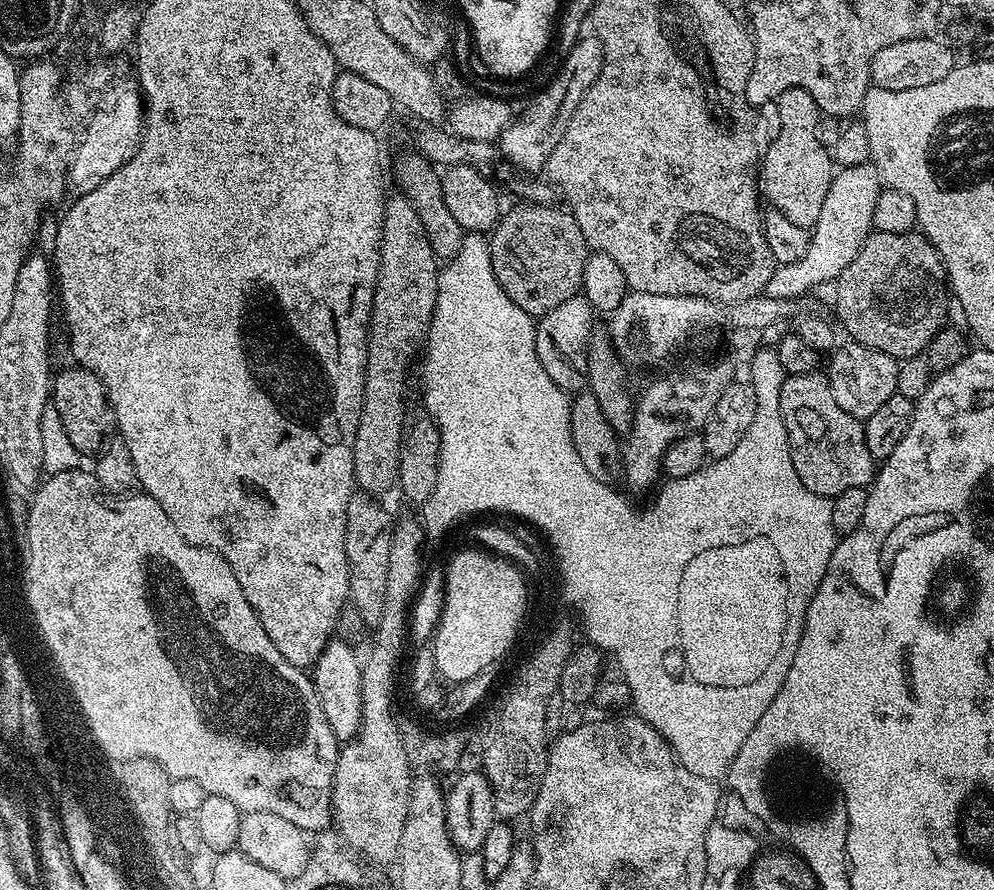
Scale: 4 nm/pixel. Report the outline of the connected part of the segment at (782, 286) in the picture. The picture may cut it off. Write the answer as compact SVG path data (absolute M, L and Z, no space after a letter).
M867 162L853 168L841 167L833 175L830 190L826 190L826 198L822 202L822 214L818 214L818 222L810 229L806 254L798 262L787 266L777 266L770 278L770 282L763 290L763 295L772 299L788 299L796 302L799 301L799 296L804 295L811 288L816 288L819 284L826 283L827 280L828 283L836 281L842 274L842 270L846 270L846 266L850 266L850 262L854 262L854 258L858 258L858 250L862 250L866 238L872 235L874 231L872 227L874 222L874 202L878 202L881 191L882 181L875 164Z

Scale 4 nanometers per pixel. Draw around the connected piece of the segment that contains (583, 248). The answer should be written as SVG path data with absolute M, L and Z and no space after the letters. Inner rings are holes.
M516 202L501 215L490 233L498 286L506 290L506 298L514 306L522 306L533 318L562 306L566 298L578 295L582 286L582 270L590 249L571 211L561 208L551 208L548 202Z

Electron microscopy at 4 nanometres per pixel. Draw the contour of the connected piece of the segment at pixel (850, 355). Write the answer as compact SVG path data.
M855 342L841 343L831 353L828 368L826 364L826 375L828 385L834 394L834 402L846 410L846 414L854 414L854 418L866 421L874 410L882 407L886 398L894 395L896 383L898 382L897 361L892 356L882 354L870 346L862 346Z

